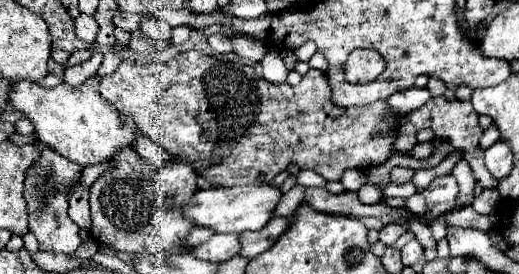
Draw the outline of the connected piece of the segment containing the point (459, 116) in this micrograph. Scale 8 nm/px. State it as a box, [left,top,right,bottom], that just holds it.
[410,97,498,189]

